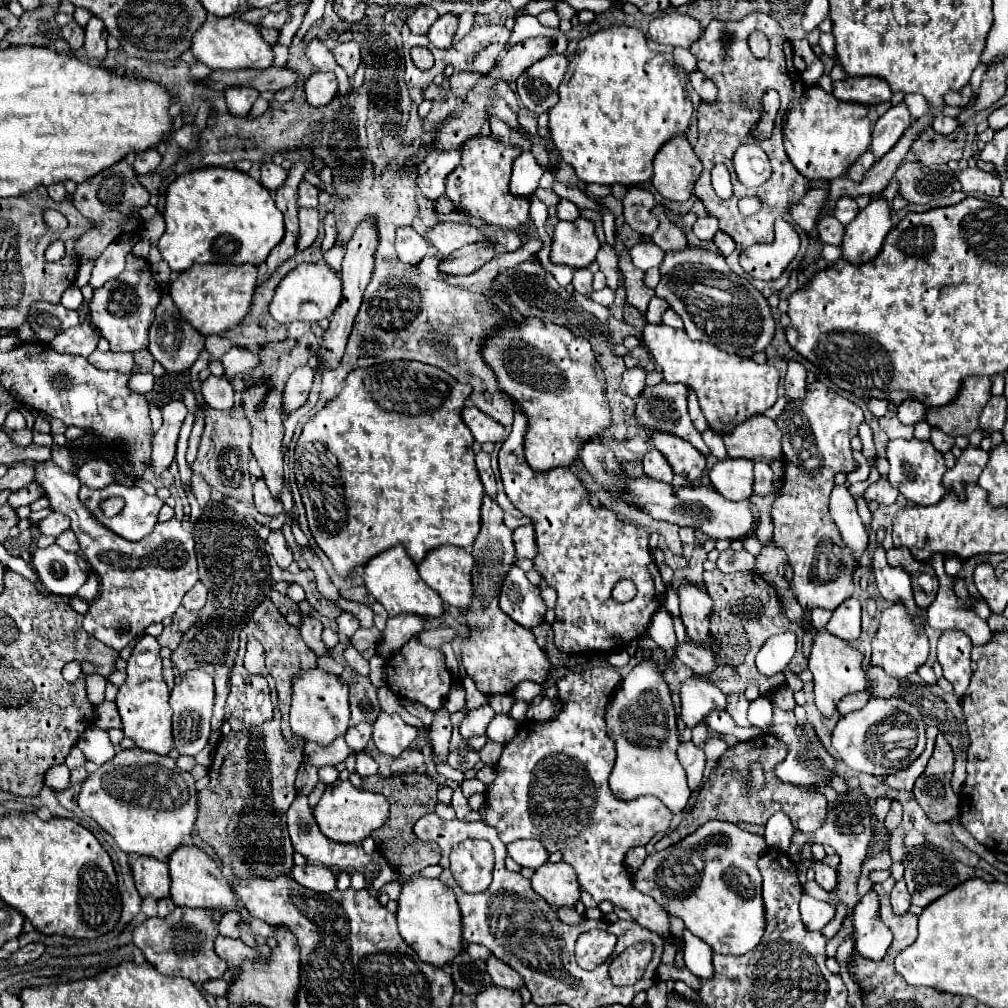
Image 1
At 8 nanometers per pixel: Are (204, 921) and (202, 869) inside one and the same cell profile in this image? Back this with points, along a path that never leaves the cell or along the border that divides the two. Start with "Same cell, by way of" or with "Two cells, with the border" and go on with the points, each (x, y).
Two cells, with the border (187, 910), (193, 911), (197, 908), (214, 909), (214, 911), (216, 911), (216, 913), (220, 914), (221, 916)

